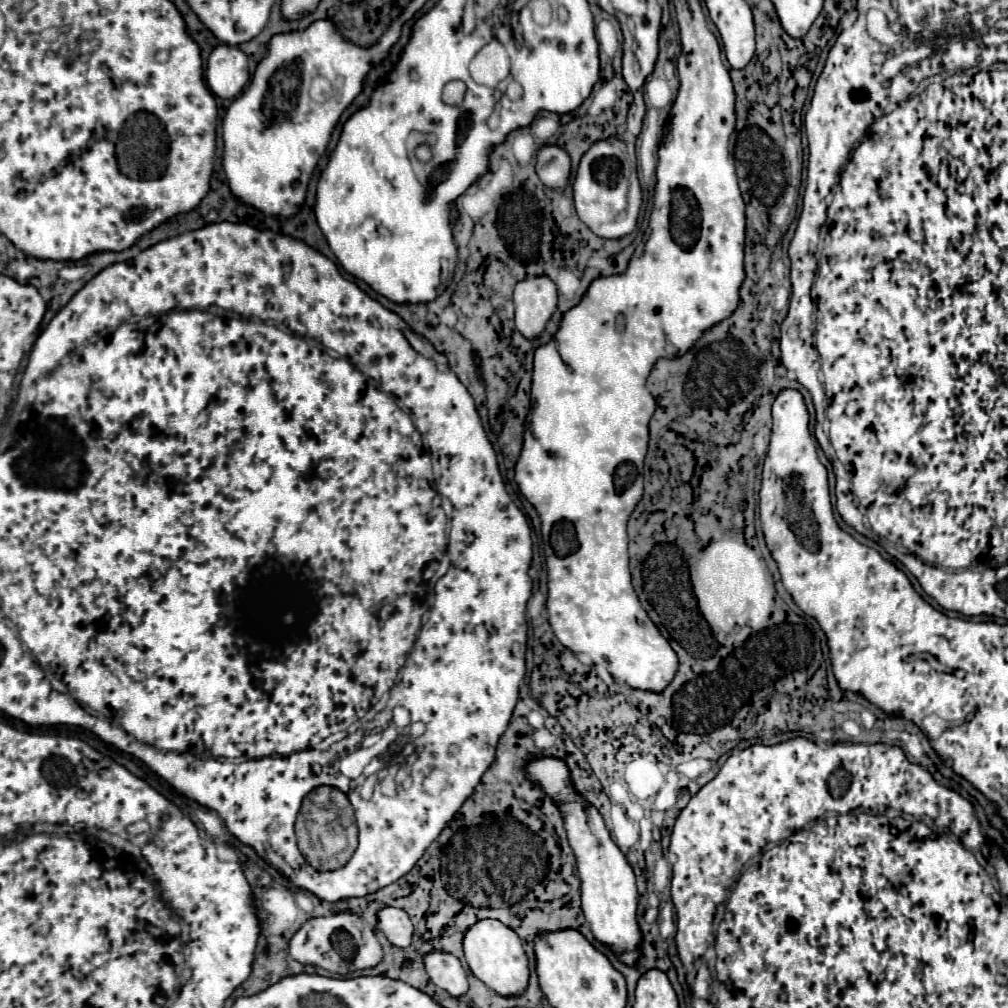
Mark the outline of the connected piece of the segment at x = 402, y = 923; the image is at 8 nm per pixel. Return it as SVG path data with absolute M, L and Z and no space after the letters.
M383 907L377 911L377 929L397 947L411 945L411 933L413 925L409 915L403 909L397 907Z

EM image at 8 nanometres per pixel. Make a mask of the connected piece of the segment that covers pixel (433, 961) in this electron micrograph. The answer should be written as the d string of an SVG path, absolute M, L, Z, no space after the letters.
M435 949L423 955L423 963L431 981L437 987L445 989L453 997L459 997L467 991L467 975L461 967L461 961L455 955Z

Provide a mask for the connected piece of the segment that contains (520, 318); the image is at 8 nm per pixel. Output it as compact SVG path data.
M527 277L515 285L515 325L527 339L541 335L557 309L557 287L547 277Z

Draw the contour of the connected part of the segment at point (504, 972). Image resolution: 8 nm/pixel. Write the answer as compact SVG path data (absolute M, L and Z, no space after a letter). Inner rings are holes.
M481 919L465 931L463 937L463 951L465 961L475 977L479 977L487 987L495 989L499 995L513 995L521 993L529 981L529 965L527 955L521 947L517 933L503 925L497 919Z

